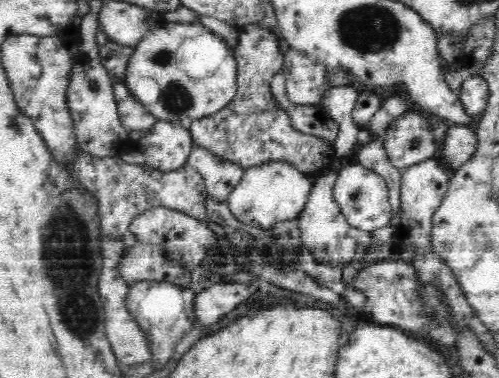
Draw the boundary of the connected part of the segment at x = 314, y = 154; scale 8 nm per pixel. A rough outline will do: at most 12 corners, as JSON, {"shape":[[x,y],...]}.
{"shape":[[250,25],[237,95],[192,121],[195,146],[244,170],[334,172],[334,143],[296,130],[271,97],[283,50]]}

